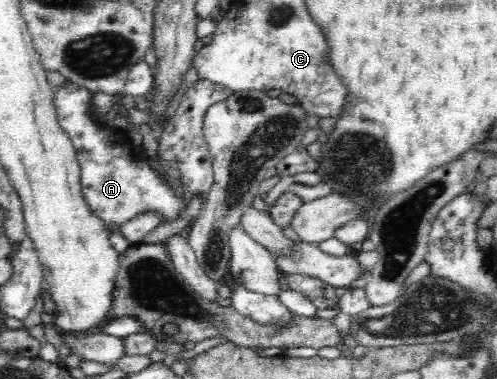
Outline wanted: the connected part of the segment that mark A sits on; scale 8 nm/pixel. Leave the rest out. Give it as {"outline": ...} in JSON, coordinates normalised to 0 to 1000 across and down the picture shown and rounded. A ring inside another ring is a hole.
{"outline":[[[133,214],[107,243],[119,327],[137,354],[155,404],[163,509],[179,557],[207,583],[219,617],[272,567],[308,562],[324,586],[356,583],[376,551],[366,515],[354,515],[292,422],[290,401],[260,369],[256,340],[231,346],[203,335],[189,306],[185,243]]]}

